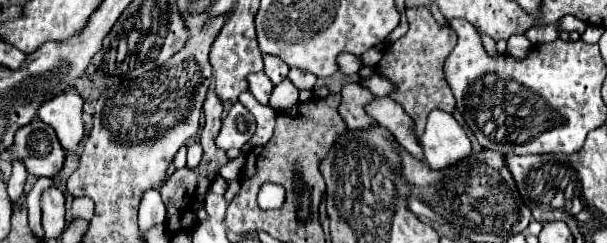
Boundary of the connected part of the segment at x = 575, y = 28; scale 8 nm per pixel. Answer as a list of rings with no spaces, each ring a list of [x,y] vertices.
[[[563,16],[557,24],[559,24],[565,32],[579,32],[579,34],[583,34],[585,28],[587,28],[585,22],[579,22],[579,20],[573,18],[573,16]]]

